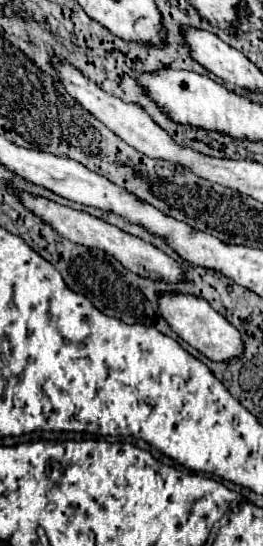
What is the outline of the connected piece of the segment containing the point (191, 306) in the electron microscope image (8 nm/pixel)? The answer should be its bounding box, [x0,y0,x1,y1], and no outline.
[160,295,244,363]

